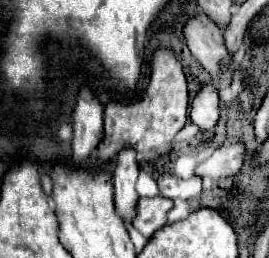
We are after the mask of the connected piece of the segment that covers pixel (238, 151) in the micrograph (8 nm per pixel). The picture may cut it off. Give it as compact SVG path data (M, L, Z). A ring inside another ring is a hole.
M218 146L210 158L200 162L196 166L198 176L210 176L210 178L228 178L236 176L244 162L244 146Z

